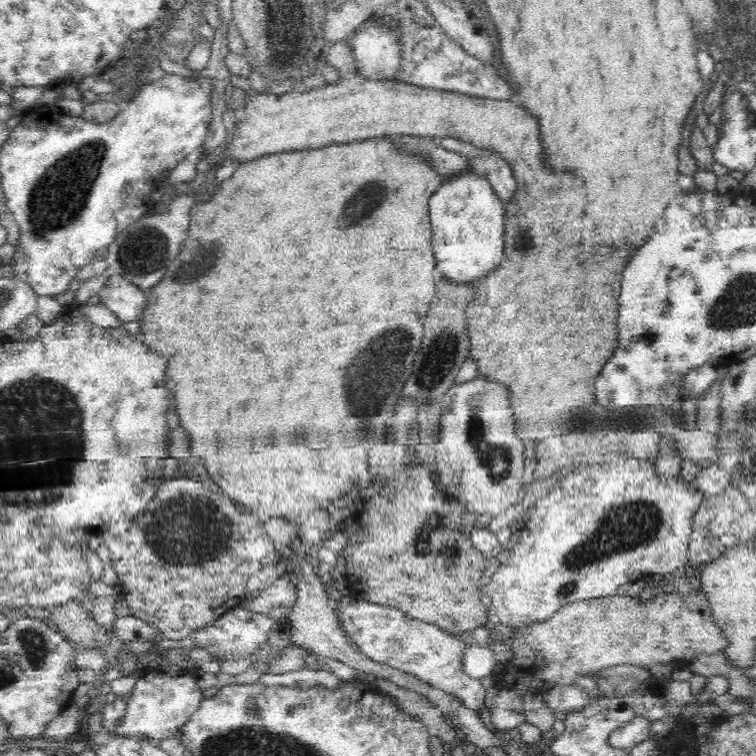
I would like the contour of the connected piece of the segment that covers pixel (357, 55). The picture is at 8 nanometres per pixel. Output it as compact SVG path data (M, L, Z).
M378 17L359 27L348 38L348 44L360 74L372 79L393 79L393 72L400 64L398 37L390 26L380 25Z

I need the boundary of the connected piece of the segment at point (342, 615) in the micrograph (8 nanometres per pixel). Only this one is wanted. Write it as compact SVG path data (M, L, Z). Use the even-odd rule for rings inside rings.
M347 597L337 611L346 635L368 659L388 664L410 673L438 690L455 696L464 708L482 711L486 702L486 686L480 679L470 678L462 669L461 660L467 645L458 635L434 624L408 618L398 608L372 604L366 600Z

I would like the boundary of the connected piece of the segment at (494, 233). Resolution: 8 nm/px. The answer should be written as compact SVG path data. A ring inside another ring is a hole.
M475 167L470 172L447 179L430 198L429 211L436 268L446 280L456 282L456 284L475 286L502 264L505 249L505 205L496 196L492 185L485 179L481 167L479 169Z

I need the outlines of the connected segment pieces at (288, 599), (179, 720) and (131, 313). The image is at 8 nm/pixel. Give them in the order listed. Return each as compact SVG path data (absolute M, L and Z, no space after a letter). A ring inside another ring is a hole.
M280 576L279 580L268 586L266 591L260 592L256 600L253 600L249 594L246 595L238 608L248 612L262 613L275 622L283 624L296 605L298 591L296 581L291 582L289 578Z
M160 664L148 668L137 678L133 691L126 699L127 706L122 724L110 730L109 734L112 737L122 735L136 740L154 738L159 741L164 738L180 737L182 726L188 724L190 716L198 710L205 699L196 682L198 682L198 671L195 669L183 669L172 664Z
M116 273L108 278L108 284L100 290L98 298L100 304L123 322L139 320L148 304L147 291Z

